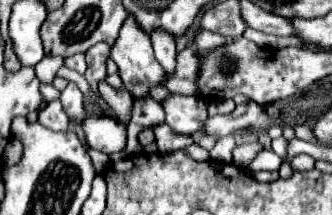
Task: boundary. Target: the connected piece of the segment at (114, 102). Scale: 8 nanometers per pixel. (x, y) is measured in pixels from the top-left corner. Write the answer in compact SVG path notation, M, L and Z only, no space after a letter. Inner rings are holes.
M102 80L98 84L98 94L112 106L112 112L116 114L116 118L124 124L128 124L130 120L130 104L132 104L132 96L126 88L112 88L106 80Z

